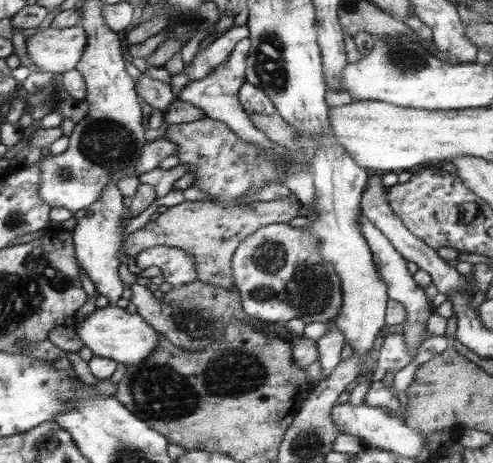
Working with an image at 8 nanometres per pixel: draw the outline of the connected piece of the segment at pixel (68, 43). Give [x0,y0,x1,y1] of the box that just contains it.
[26,25,88,75]

